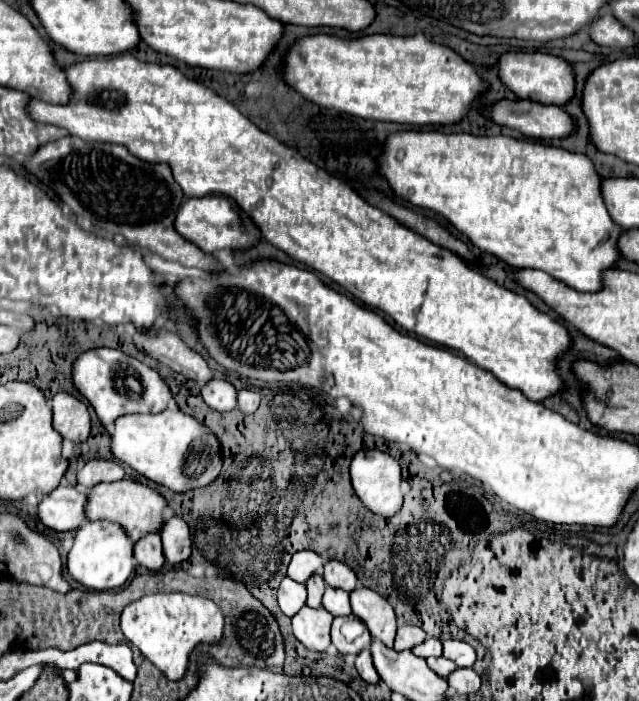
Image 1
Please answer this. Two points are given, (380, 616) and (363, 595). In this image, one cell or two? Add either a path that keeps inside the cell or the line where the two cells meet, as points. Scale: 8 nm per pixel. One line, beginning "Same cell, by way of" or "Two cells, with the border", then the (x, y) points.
Same cell, by way of (377, 603)

